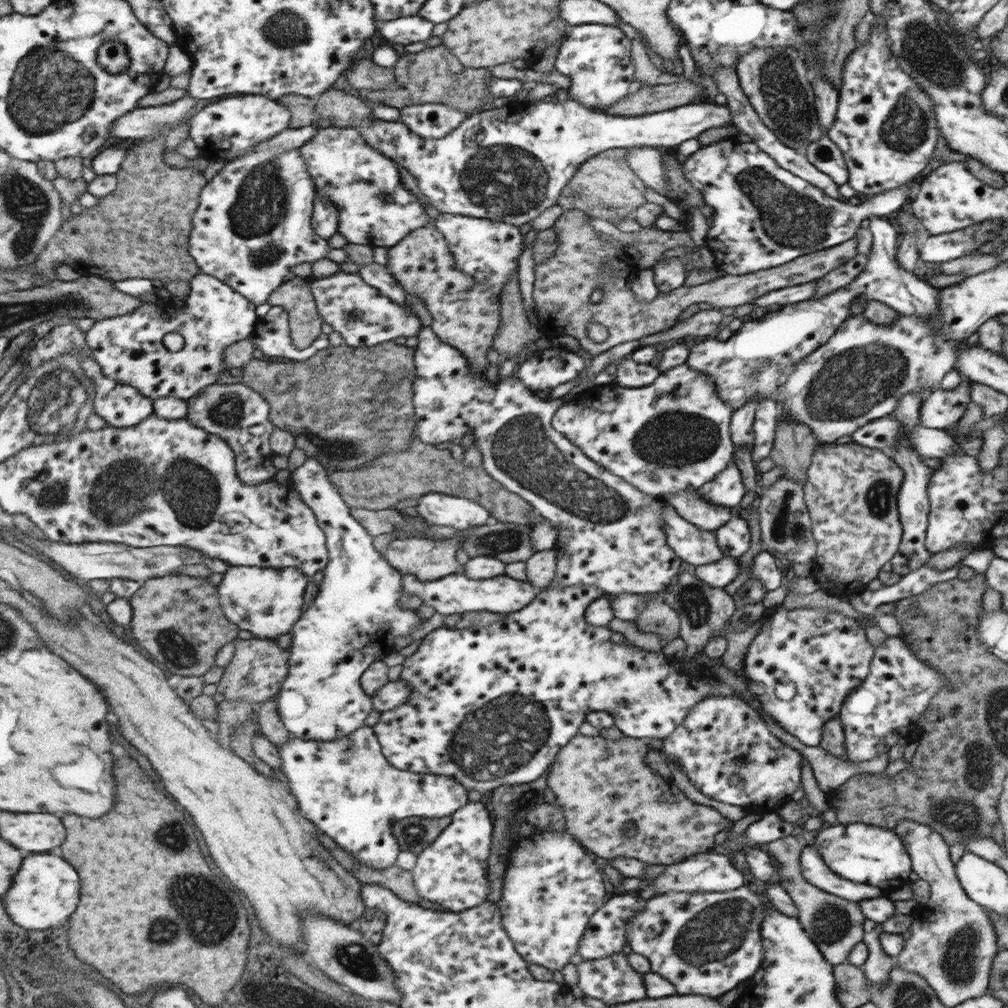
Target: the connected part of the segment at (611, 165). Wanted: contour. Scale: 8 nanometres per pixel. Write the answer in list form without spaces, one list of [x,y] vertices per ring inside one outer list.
[[[614,149],[605,151],[589,159],[579,169],[576,176],[564,188],[560,196],[560,204],[566,209],[582,209],[602,220],[622,220],[636,218],[636,208],[646,204],[646,185],[643,180],[629,167],[629,150]]]

